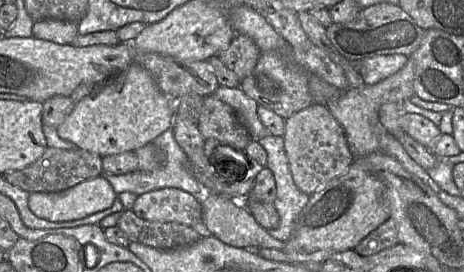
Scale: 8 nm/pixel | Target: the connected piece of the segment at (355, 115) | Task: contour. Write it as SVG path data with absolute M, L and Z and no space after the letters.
M411 57L406 64L394 75L375 85L349 87L339 98L326 104L328 110L344 129L348 147L353 157L362 157L379 149L378 122L379 111L385 103L403 103L414 95L413 89L414 63Z

